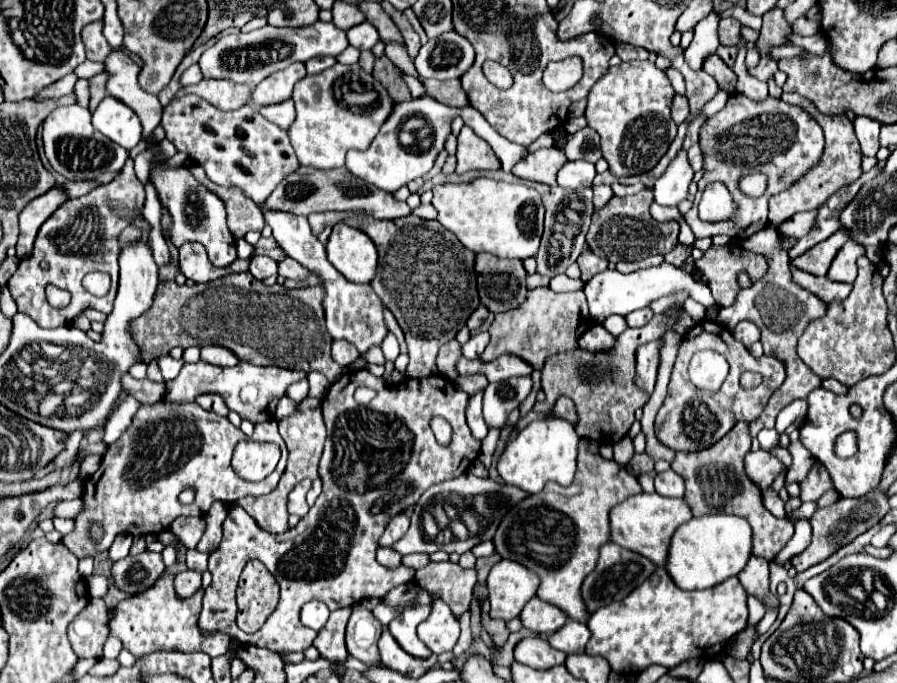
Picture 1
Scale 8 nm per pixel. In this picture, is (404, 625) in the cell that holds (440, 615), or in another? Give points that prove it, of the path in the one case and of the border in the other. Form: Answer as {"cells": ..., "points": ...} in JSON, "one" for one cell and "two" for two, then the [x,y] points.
{"cells":"two","points":[[431,604],[430,614],[425,621],[418,625],[417,634],[433,654]]}

